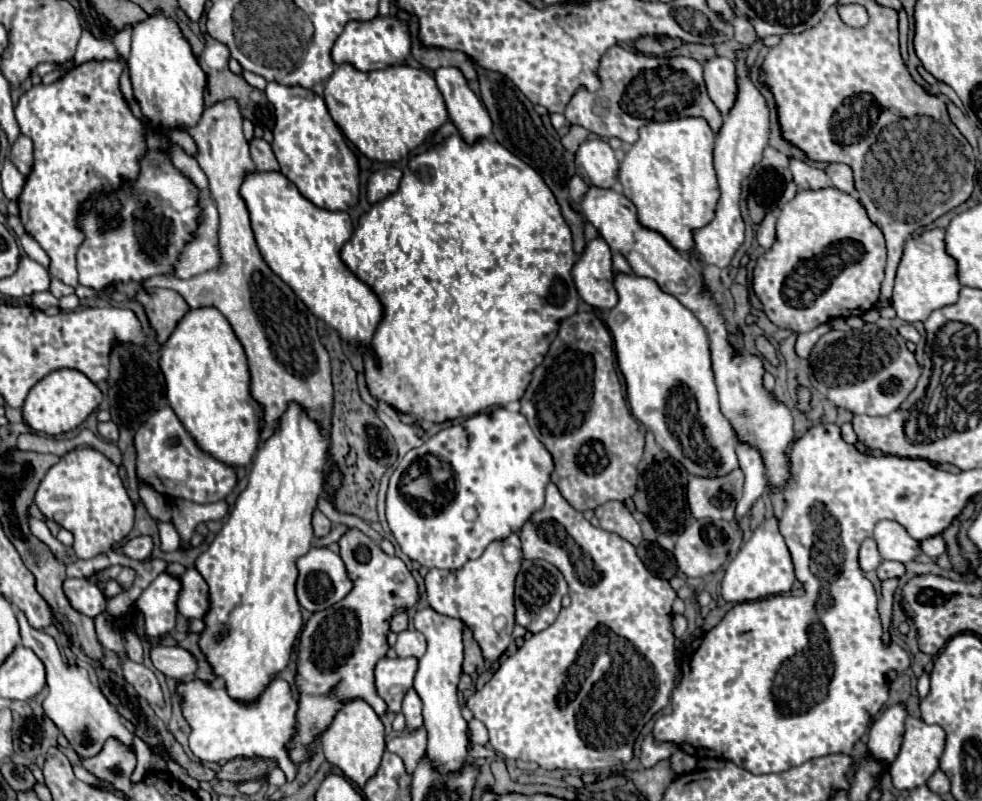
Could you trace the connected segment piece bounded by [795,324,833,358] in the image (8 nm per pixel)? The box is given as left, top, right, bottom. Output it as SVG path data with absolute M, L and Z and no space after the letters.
M821 324L821 326L817 326L817 328L811 330L811 332L799 334L799 336L797 336L797 342L795 342L795 352L797 352L797 356L799 356L799 358L807 358L809 352L811 352L811 348L815 346L815 342L817 342L823 334L827 334L829 330L833 330L831 324Z

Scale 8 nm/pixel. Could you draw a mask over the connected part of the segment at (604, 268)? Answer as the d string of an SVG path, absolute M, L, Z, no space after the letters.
M595 238L587 244L585 252L573 266L573 282L579 296L589 306L607 312L617 304L617 292L613 288L611 250L605 240Z

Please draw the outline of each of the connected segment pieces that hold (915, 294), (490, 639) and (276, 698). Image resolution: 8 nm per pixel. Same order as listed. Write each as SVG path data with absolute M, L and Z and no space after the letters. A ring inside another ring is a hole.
M933 228L933 230L925 230L917 238L909 238L905 242L903 258L899 262L897 276L895 276L891 304L897 312L897 316L909 324L919 322L919 320L925 322L931 312L957 302L961 284L957 280L955 260L945 252L943 238L945 238L945 230Z
M513 534L509 540L501 540L497 544L489 544L481 558L469 560L463 568L449 574L449 570L429 570L425 576L425 590L429 606L445 614L449 618L461 620L467 628L471 628L475 642L479 644L483 658L489 662L497 662L499 656L511 642L511 630L515 626L515 604L513 604L513 586L515 576L521 568L521 548L519 536ZM507 548L517 550L517 558L507 558ZM497 618L503 618L503 626L497 626Z
M275 678L273 684L265 690L257 704L241 704L227 696L225 688L211 688L201 680L189 680L179 684L177 688L183 698L183 716L191 726L189 748L203 762L219 762L221 758L229 760L235 756L263 756L275 758L279 768L285 772L287 782L293 782L299 774L299 764L293 762L287 742L291 742L297 734L297 700L293 698L291 686Z

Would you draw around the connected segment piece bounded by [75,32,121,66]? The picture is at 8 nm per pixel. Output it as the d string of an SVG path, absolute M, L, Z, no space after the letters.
M83 32L77 54L75 54L75 64L83 64L89 60L121 60L121 54L115 50L115 46L107 40L97 40L89 32Z

